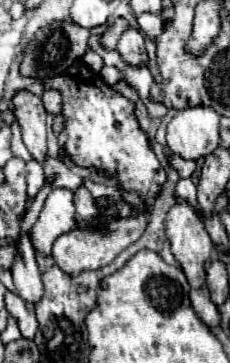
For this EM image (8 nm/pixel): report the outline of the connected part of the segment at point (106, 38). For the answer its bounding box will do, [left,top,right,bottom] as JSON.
[101,17,130,48]

